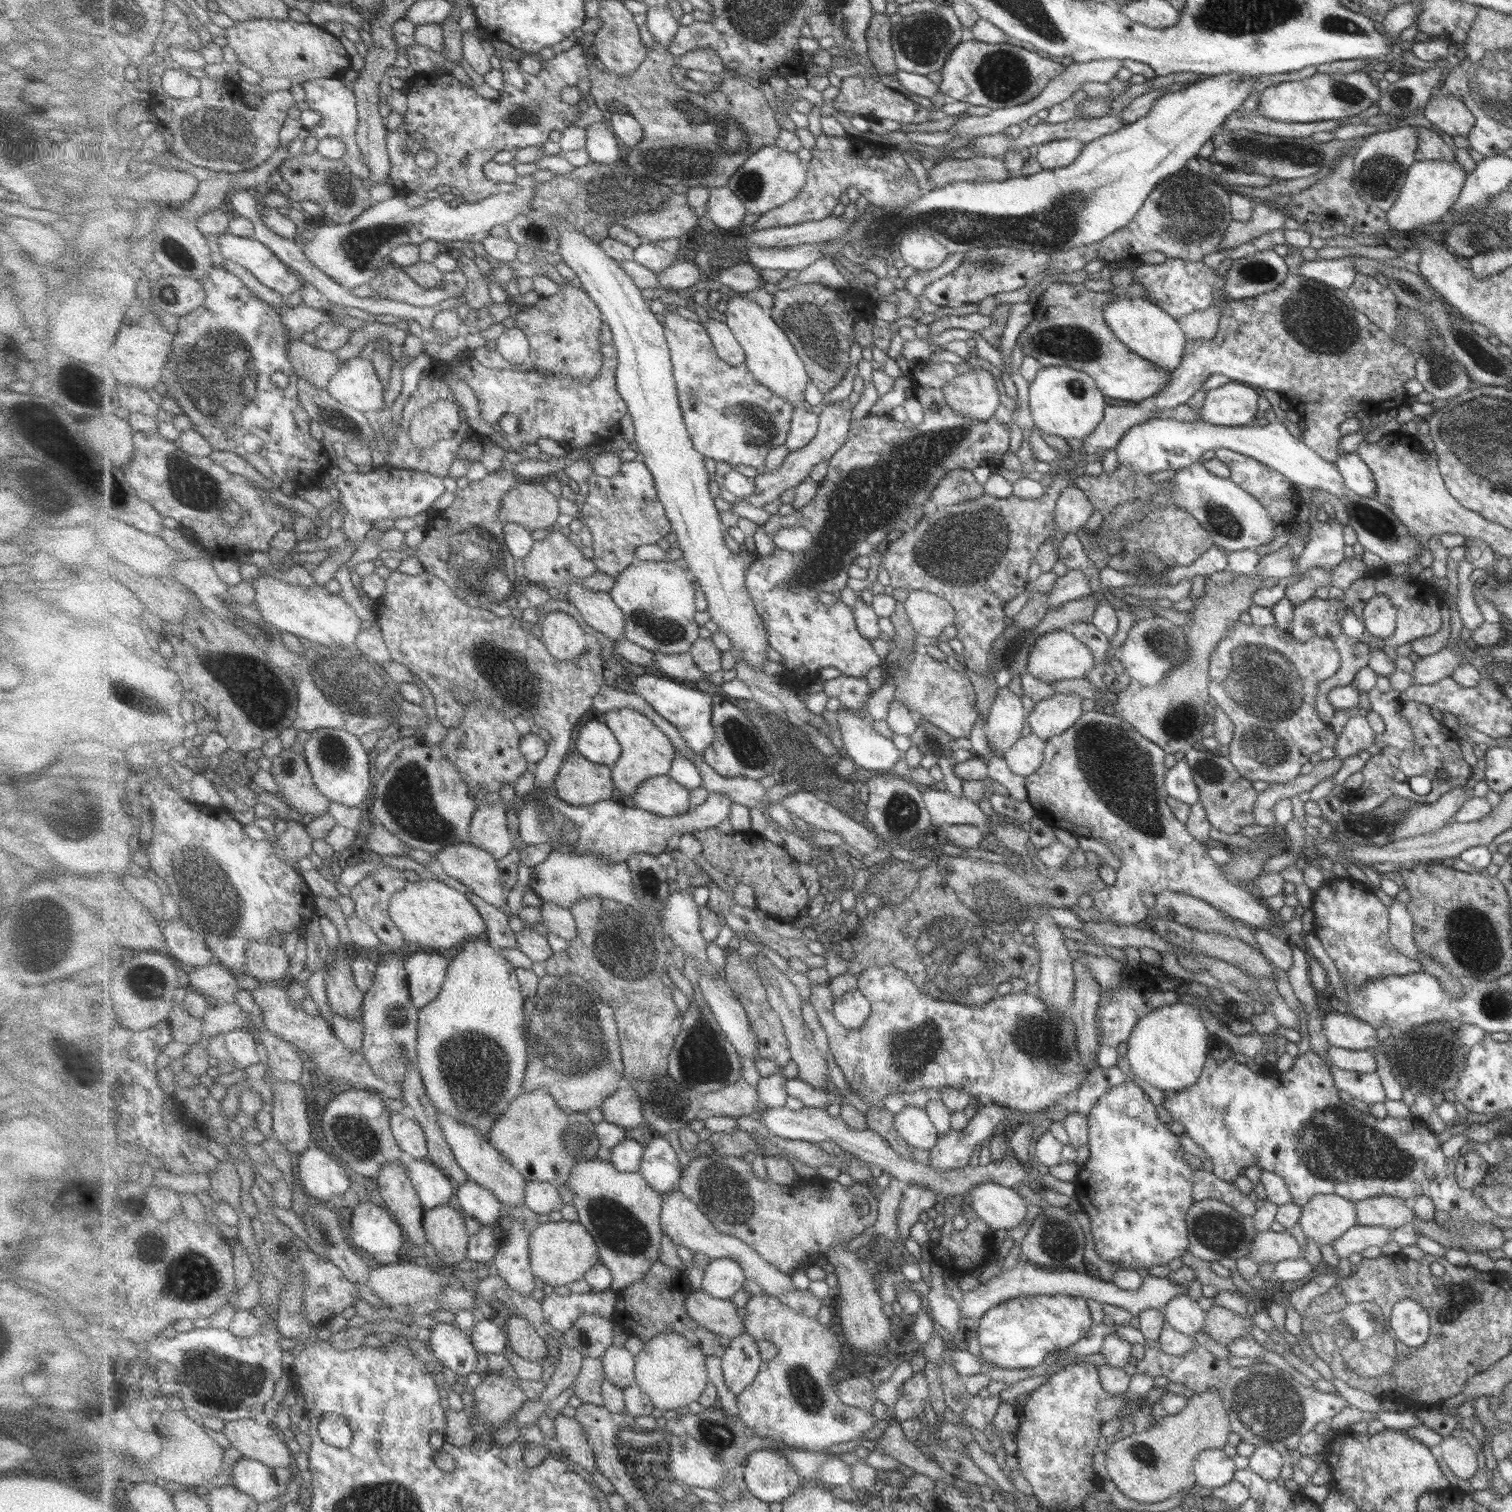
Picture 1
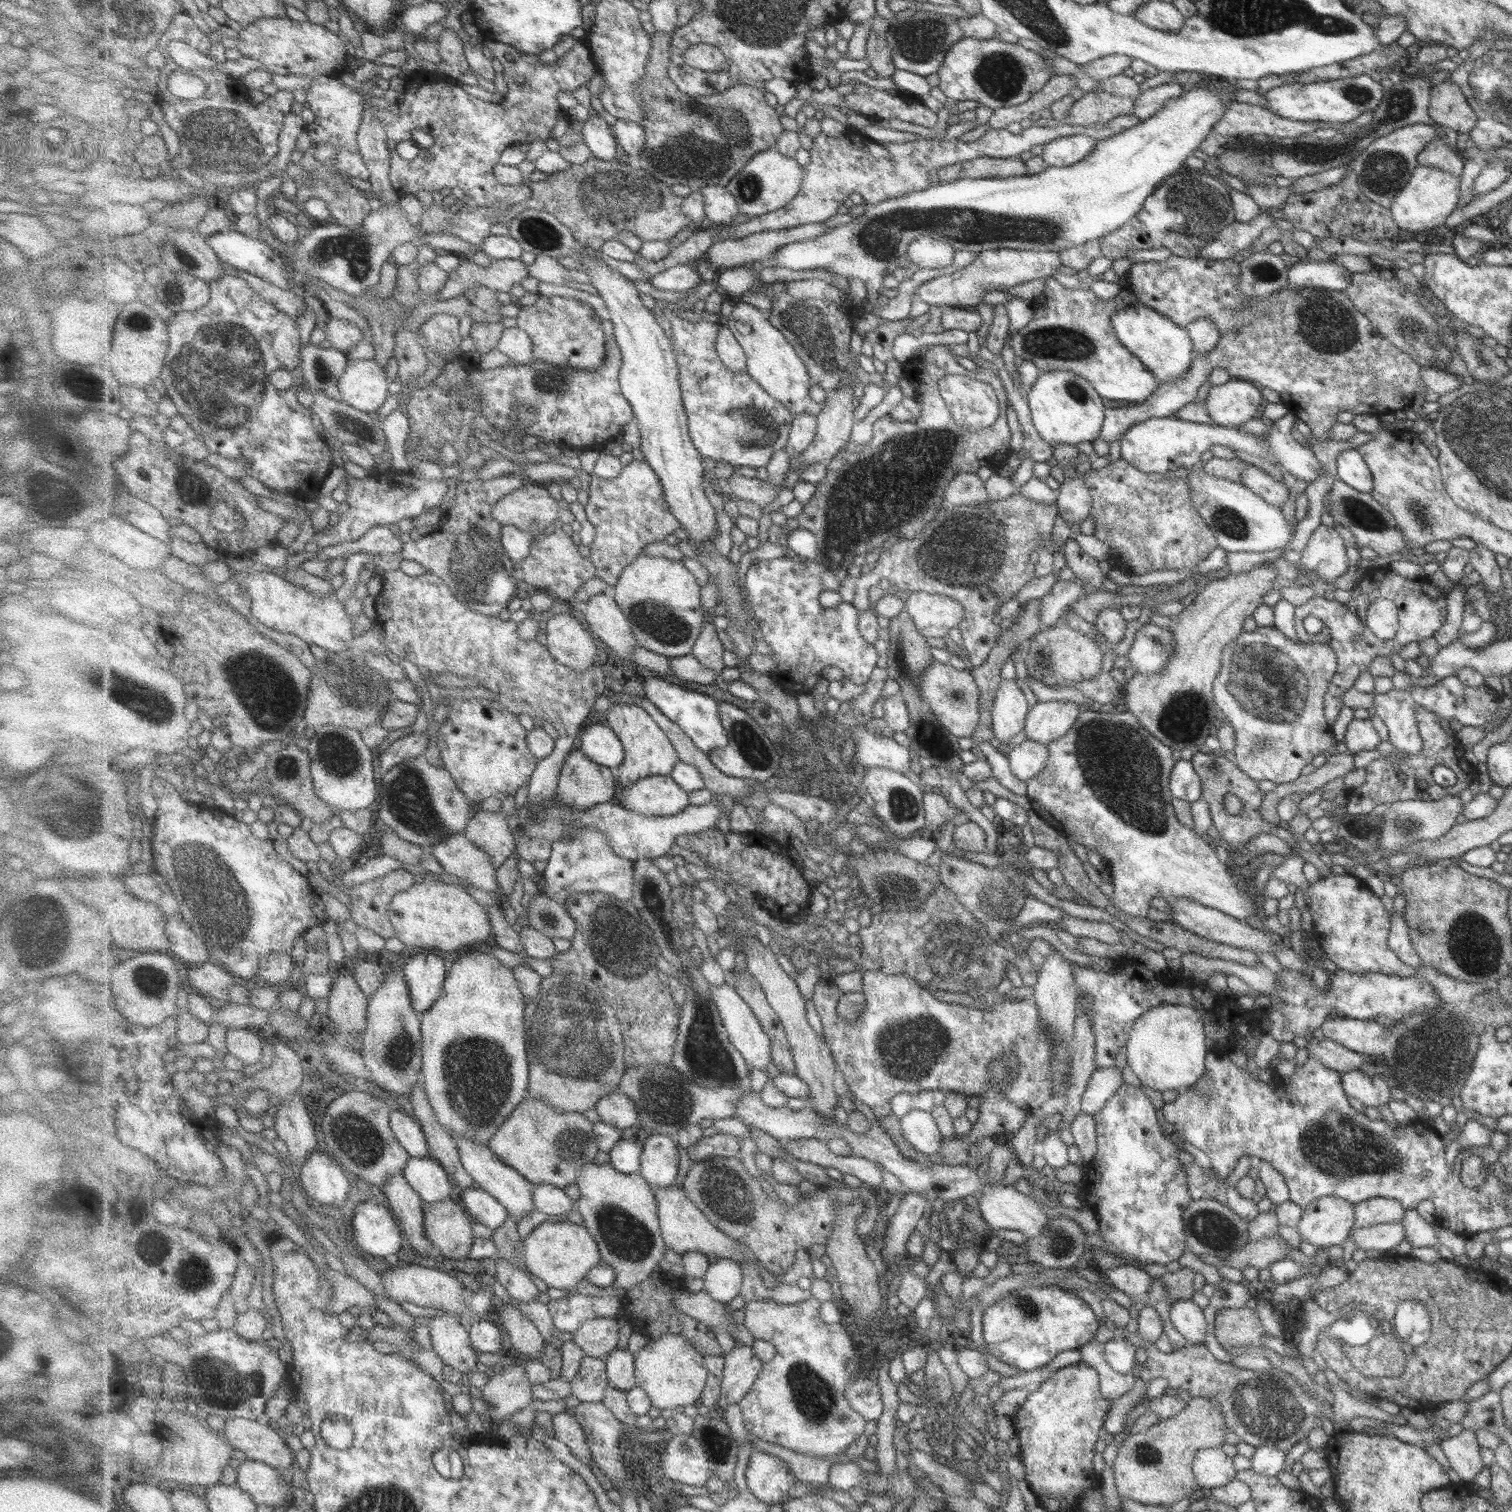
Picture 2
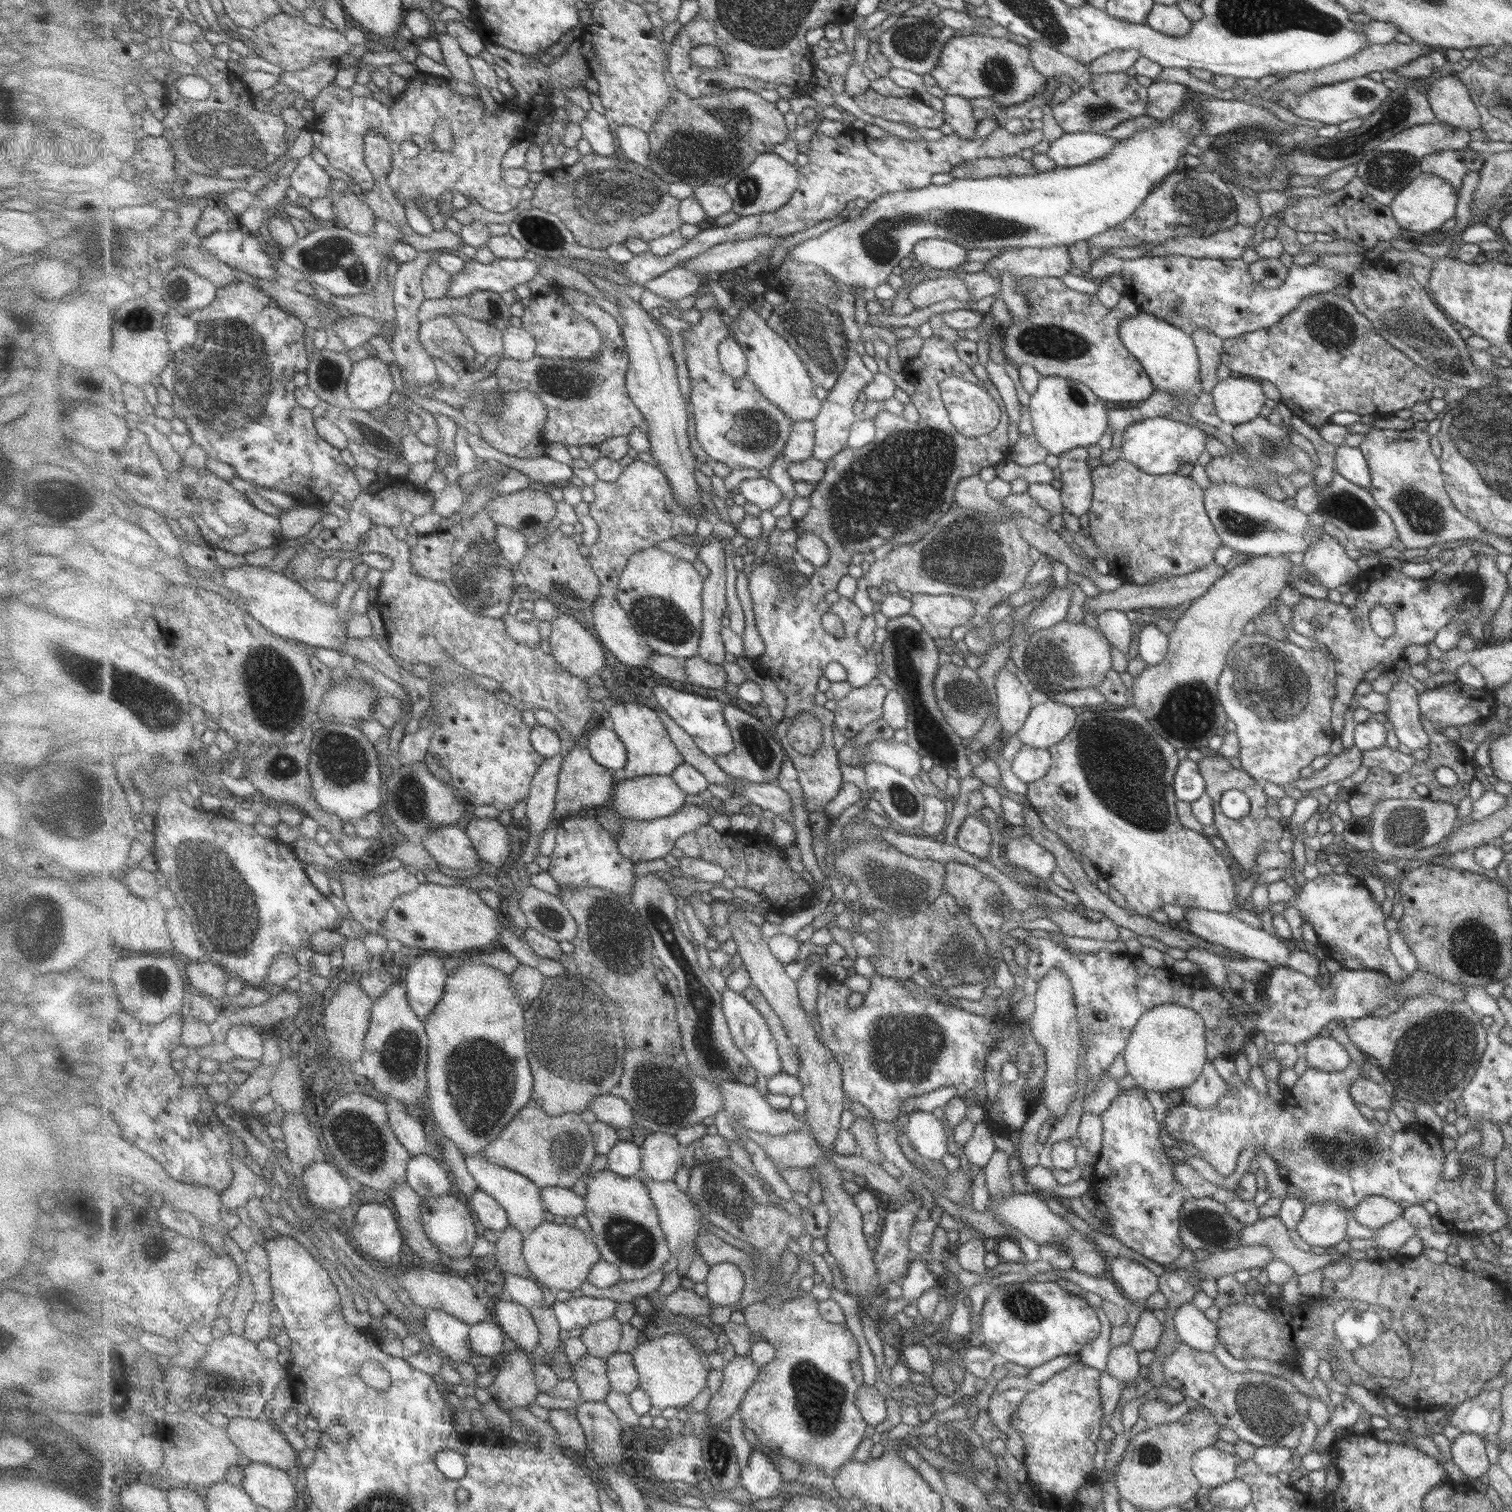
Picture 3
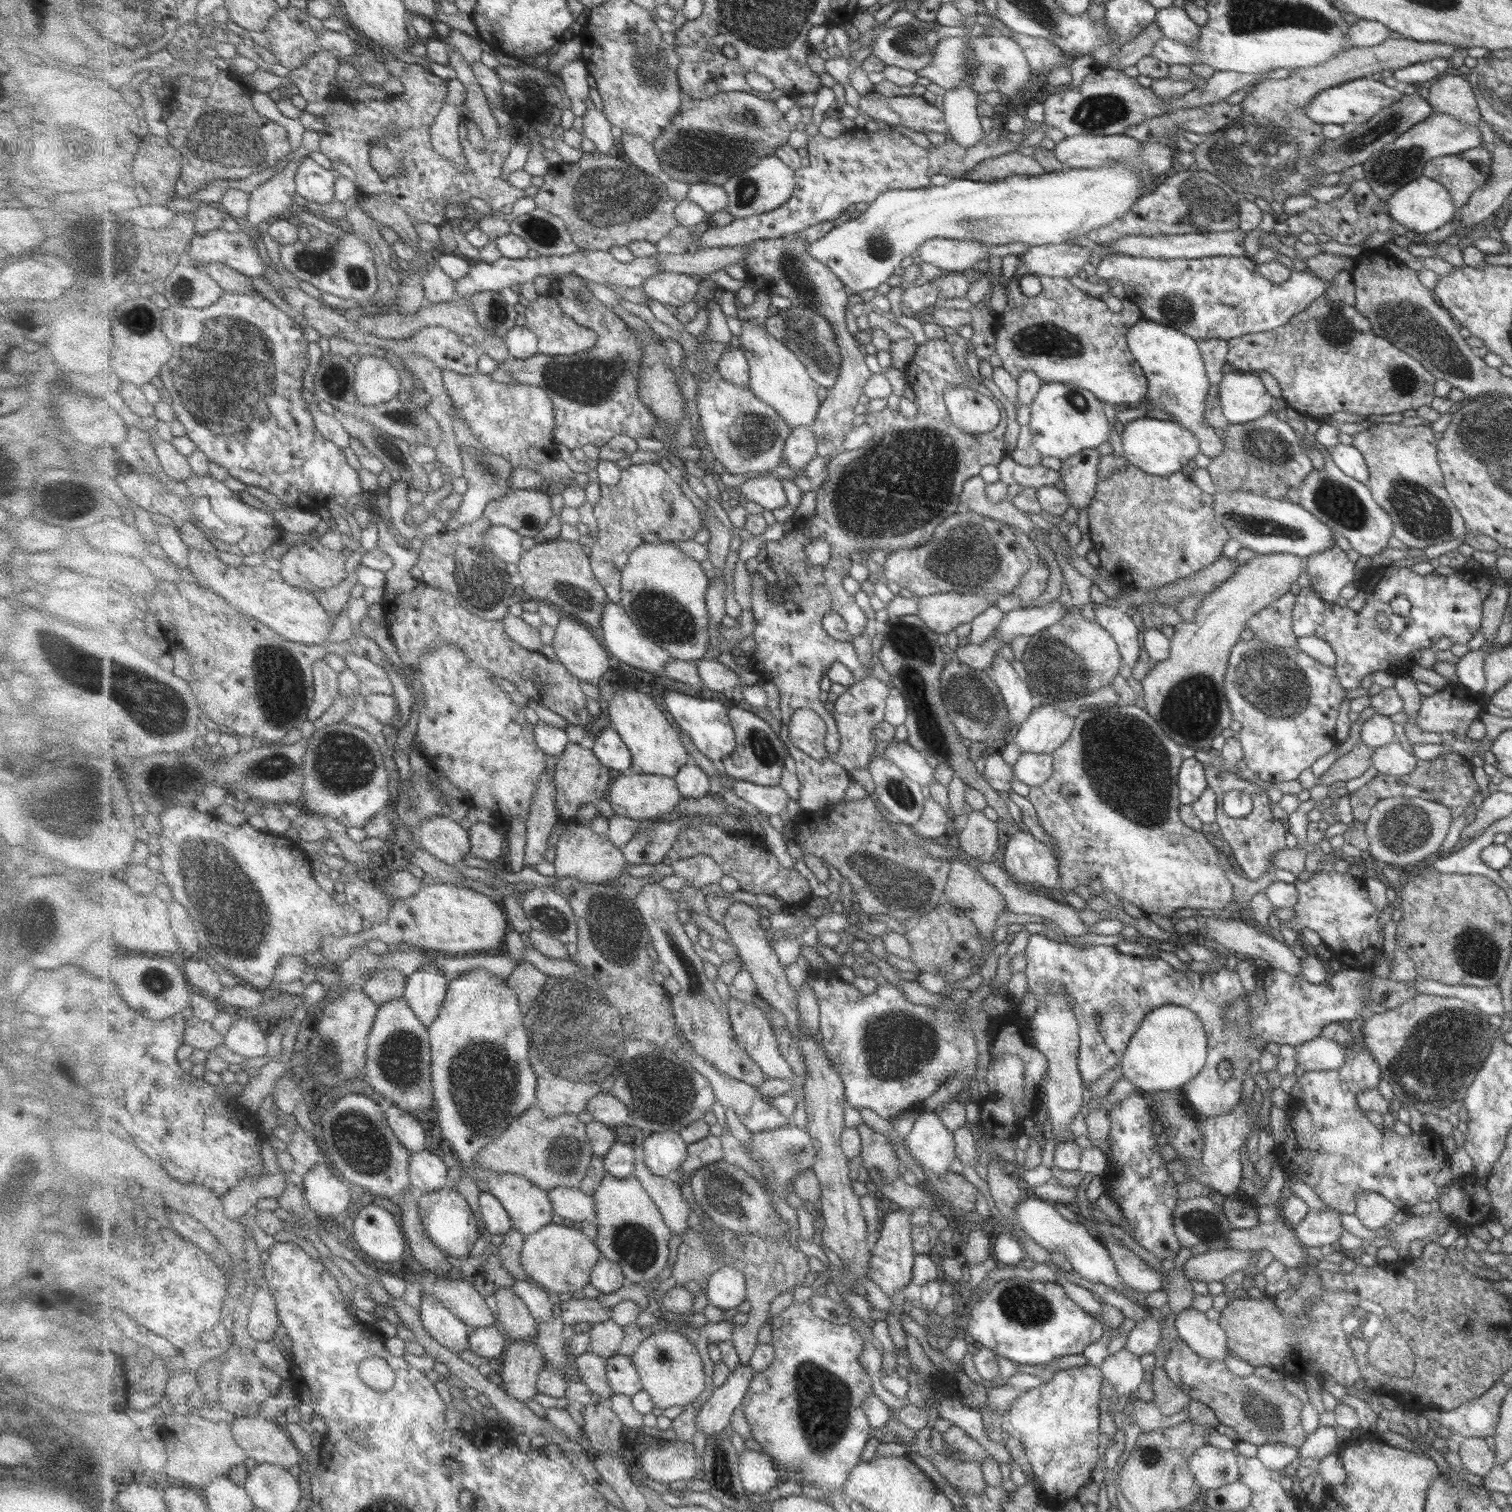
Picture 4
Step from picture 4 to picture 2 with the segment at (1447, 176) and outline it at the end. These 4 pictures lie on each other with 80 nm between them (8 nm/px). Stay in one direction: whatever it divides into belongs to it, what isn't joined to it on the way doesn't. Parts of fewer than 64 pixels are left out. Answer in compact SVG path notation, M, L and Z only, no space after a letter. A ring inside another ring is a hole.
M1442 140L1430 141L1416 156L1418 166L1429 166L1459 176L1463 168L1463 155L1448 148Z

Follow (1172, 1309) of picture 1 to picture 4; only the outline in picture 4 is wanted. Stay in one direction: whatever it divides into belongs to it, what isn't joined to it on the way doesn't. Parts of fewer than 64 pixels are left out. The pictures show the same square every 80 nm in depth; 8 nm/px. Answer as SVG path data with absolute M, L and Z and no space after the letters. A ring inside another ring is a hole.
M1185 1308L1174 1319L1175 1334L1195 1355L1219 1363L1228 1355L1225 1334L1217 1322L1207 1320L1203 1313Z

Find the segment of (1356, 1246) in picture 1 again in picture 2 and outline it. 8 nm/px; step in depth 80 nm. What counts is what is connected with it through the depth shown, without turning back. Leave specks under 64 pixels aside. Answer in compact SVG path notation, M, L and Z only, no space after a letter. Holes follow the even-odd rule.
M1399 1223L1375 1224L1350 1230L1351 1240L1355 1242L1355 1250L1375 1250L1383 1253L1395 1248L1404 1240L1404 1228Z

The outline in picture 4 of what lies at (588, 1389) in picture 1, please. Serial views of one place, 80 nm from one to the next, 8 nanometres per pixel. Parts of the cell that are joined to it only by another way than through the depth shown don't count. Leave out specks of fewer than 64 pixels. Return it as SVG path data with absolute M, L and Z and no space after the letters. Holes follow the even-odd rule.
M588 1351L586 1354L575 1358L578 1376L594 1395L607 1398L613 1389L610 1387L607 1372L608 1360Z

